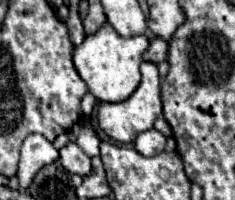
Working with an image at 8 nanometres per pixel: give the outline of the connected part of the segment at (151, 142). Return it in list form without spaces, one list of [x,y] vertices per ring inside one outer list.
[[[152,128],[152,130],[142,132],[142,134],[136,138],[134,146],[136,146],[136,150],[138,150],[140,154],[144,154],[144,156],[154,156],[154,154],[160,154],[160,152],[164,150],[164,146],[166,146],[166,136],[164,136],[162,132],[158,132],[156,128]]]

